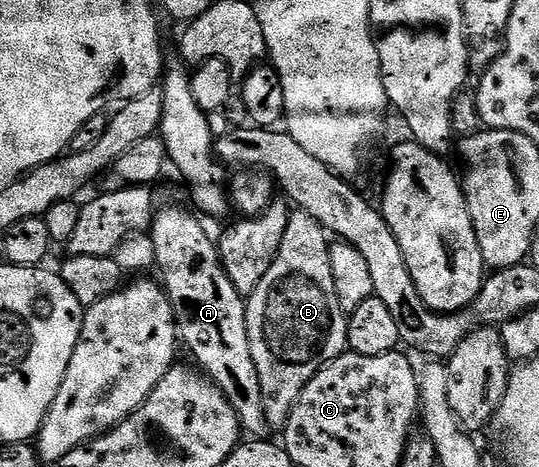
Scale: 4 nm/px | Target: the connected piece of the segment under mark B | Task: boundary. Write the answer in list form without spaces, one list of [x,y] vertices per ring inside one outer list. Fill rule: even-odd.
[[[295,210],[288,221],[288,233],[284,233],[284,241],[280,241],[280,253],[276,257],[272,269],[268,269],[268,273],[264,273],[264,281],[260,281],[260,285],[256,285],[254,292],[246,299],[248,345],[252,345],[252,361],[256,361],[256,373],[260,377],[260,385],[257,390],[262,394],[262,415],[270,427],[285,428],[288,417],[292,413],[300,393],[304,393],[308,381],[312,381],[312,377],[316,377],[316,373],[322,370],[326,364],[340,358],[341,355],[347,354],[348,351],[346,342],[348,315],[347,312],[340,309],[340,300],[336,297],[336,285],[332,281],[332,265],[330,264],[330,245],[331,240],[328,238],[328,232],[325,228],[318,224],[312,216],[306,215],[302,210]]]

